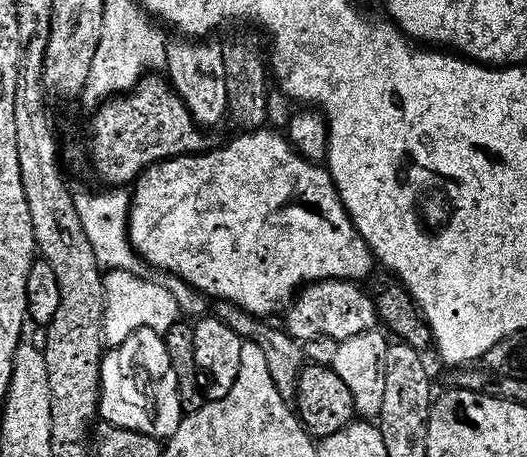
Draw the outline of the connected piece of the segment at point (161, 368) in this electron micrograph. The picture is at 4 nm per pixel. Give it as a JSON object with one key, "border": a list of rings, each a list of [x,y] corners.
{"border":[[[133,330],[120,346],[120,354],[128,367],[121,374],[107,375],[100,391],[99,417],[107,425],[142,432],[151,438],[167,440],[178,432],[184,419],[179,402],[179,380],[167,350],[165,335],[152,330]]]}

